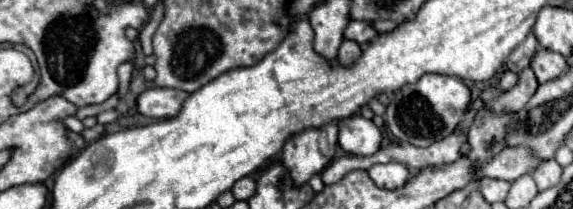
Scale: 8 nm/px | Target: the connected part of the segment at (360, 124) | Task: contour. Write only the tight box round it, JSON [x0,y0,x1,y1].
[338,115,382,157]

